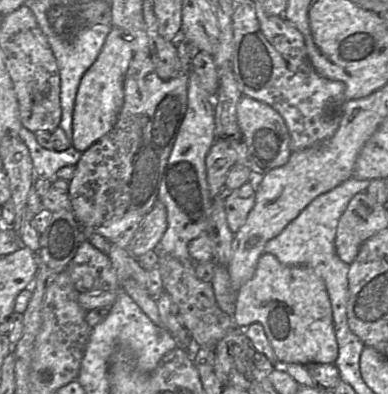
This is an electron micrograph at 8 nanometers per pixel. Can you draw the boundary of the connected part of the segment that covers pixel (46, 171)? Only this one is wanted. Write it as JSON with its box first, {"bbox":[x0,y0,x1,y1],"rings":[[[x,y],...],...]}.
{"bbox":[19,126,82,182],"rings":[[[21,126],[19,137],[29,149],[34,175],[44,177],[51,182],[57,178],[55,176],[58,169],[64,166],[76,165],[82,152],[73,146],[63,151],[55,151],[42,147],[36,140],[35,133]]]}

